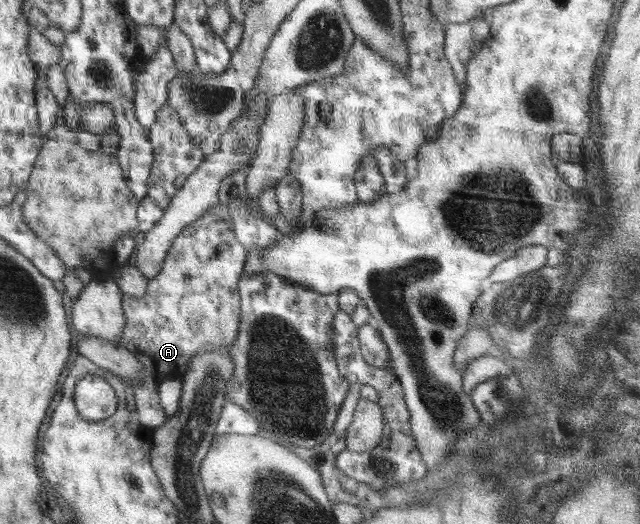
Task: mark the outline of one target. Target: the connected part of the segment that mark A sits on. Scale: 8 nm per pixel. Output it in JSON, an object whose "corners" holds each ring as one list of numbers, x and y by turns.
{"corners":[[223,204,209,208,198,220,182,228,173,239,167,251,159,275,149,282,141,299,122,293,122,307,125,324,119,343,144,365,138,380,134,382,139,421,146,428,154,430,165,423,166,412,158,398,158,388,167,378,181,379,190,360,203,351,214,351,231,345,239,332,240,294,237,283,245,275,245,255,243,245,236,239,231,227,229,212]]}

